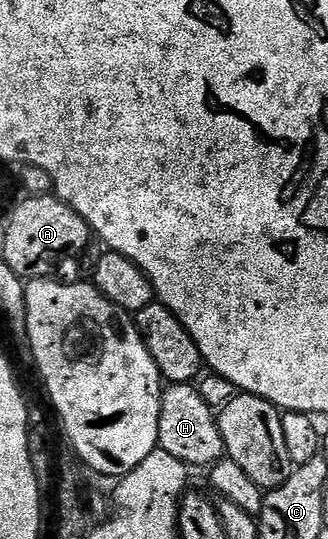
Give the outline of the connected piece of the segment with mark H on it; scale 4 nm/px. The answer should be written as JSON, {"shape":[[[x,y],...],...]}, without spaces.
{"shape":[[[169,384],[161,392],[158,435],[160,436],[159,448],[174,455],[174,459],[181,466],[205,465],[205,467],[211,467],[216,462],[225,460],[225,447],[217,414],[207,405],[195,384]]]}

